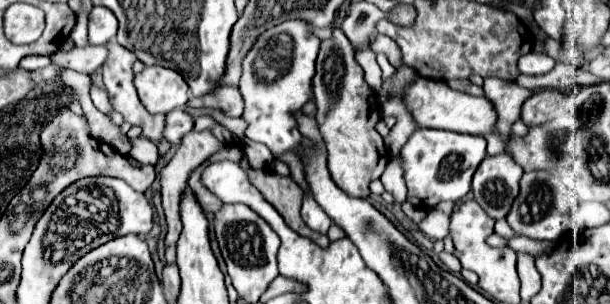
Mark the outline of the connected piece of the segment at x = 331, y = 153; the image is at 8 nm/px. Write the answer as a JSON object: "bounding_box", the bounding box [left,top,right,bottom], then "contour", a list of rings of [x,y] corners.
{"bounding_box":[313,27,389,199],"contour":[[[333,27],[331,39],[321,41],[321,49],[319,49],[319,57],[317,57],[317,73],[313,77],[313,93],[315,93],[315,103],[317,103],[315,119],[319,123],[319,131],[325,139],[327,169],[331,173],[331,179],[337,183],[337,187],[341,191],[345,191],[351,197],[361,197],[361,199],[369,197],[369,183],[373,179],[381,177],[389,157],[385,151],[387,147],[383,145],[383,137],[375,131],[375,123],[381,117],[379,101],[377,101],[375,93],[367,87],[367,83],[363,79],[363,69],[355,61],[355,51],[339,27]]]}

